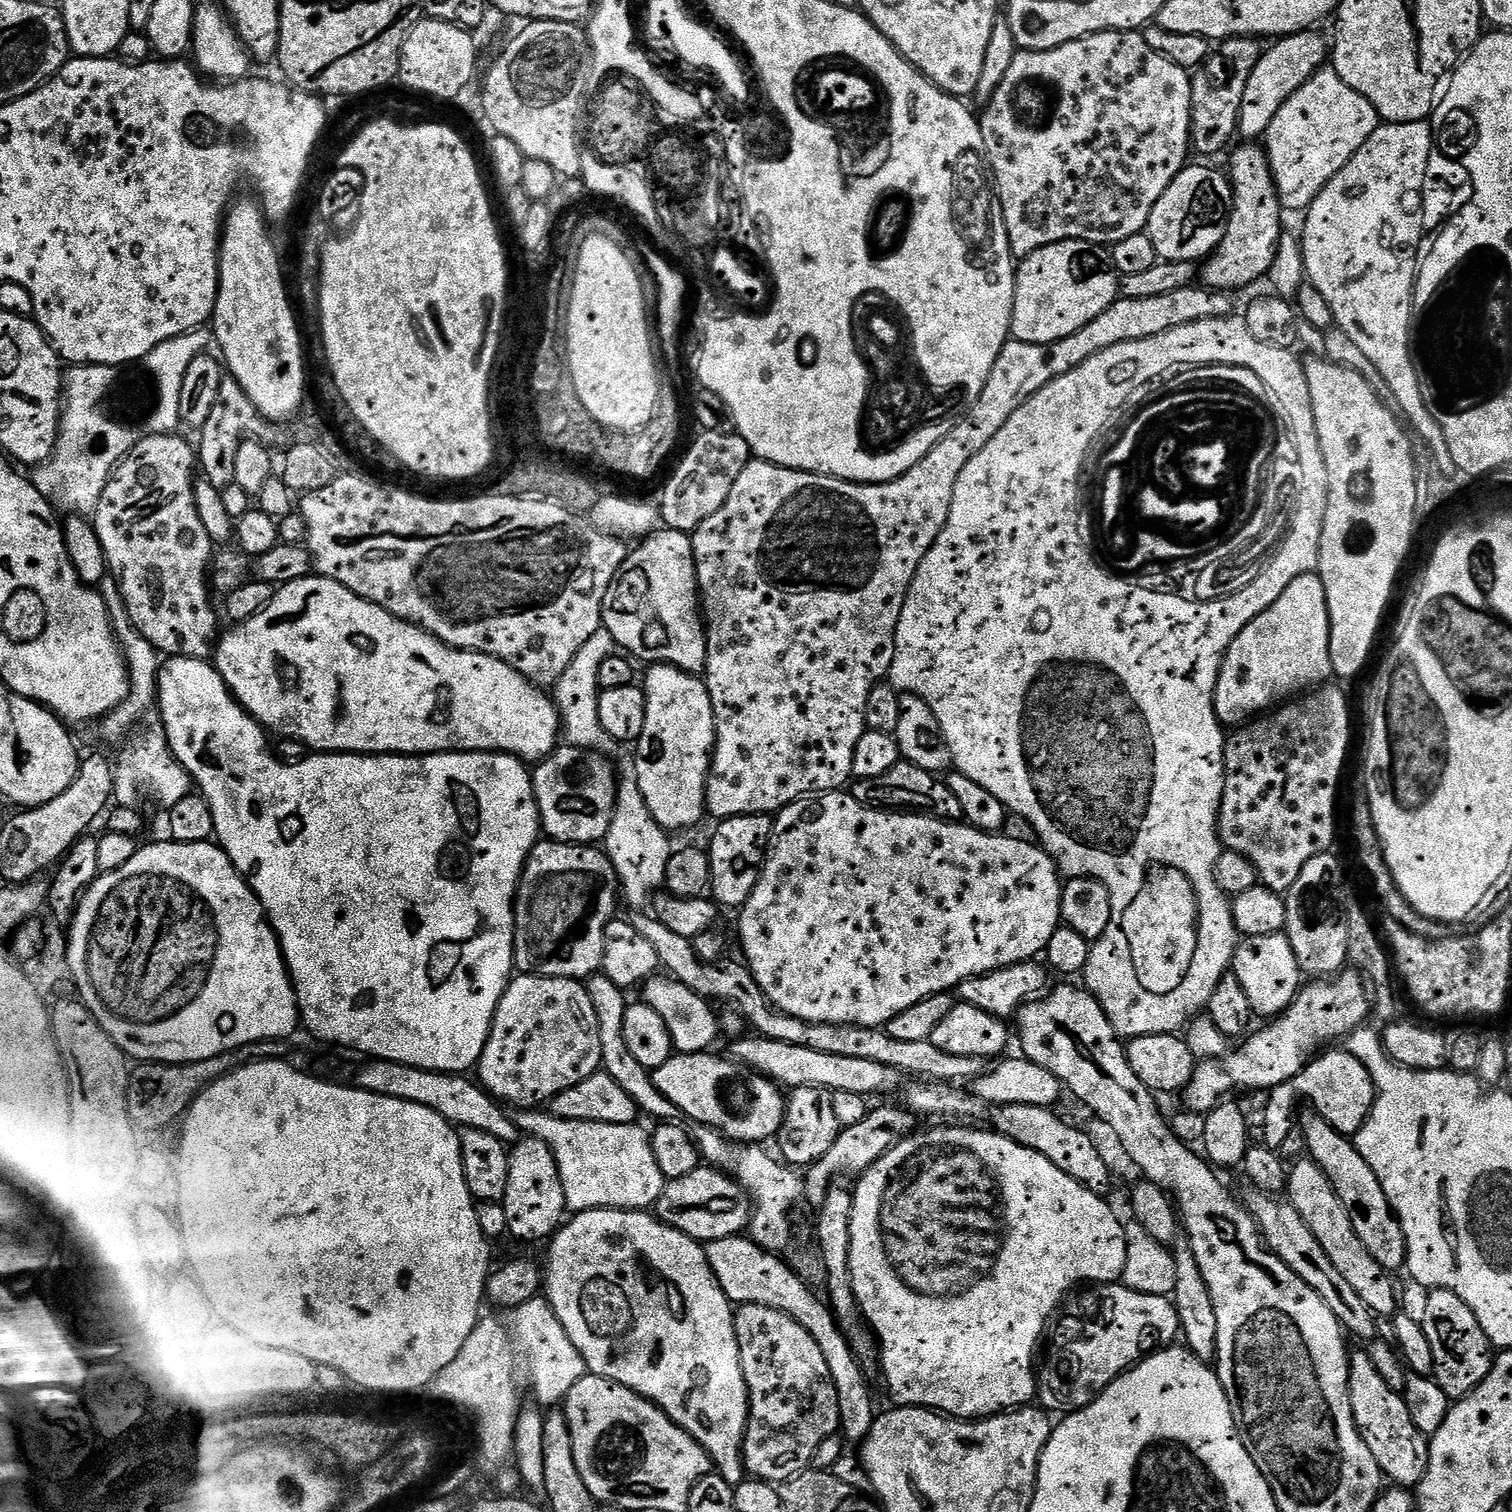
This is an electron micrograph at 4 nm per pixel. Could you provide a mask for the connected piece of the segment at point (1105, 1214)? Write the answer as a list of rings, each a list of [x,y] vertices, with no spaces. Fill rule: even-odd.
[[[976,1126],[944,1127],[948,1128],[932,1128],[929,1132],[920,1130],[908,1136],[902,1143],[894,1145],[885,1156],[878,1158],[878,1162],[874,1162],[874,1166],[867,1168],[855,1181],[852,1198],[854,1210],[850,1222],[850,1278],[863,1319],[878,1341],[878,1364],[884,1367],[884,1380],[892,1395],[891,1403],[901,1408],[927,1408],[949,1418],[975,1422],[1033,1403],[1036,1396],[1034,1361],[1038,1356],[1038,1345],[1054,1313],[1073,1291],[1071,1288],[1075,1284],[1092,1280],[1088,1282],[1099,1286],[1123,1277],[1126,1234],[1125,1225],[1120,1224],[1119,1218],[1112,1213],[1111,1206],[1104,1201],[1105,1197],[1086,1190],[1077,1180],[1070,1178],[1070,1174],[1062,1174],[1062,1170],[1058,1170],[1050,1158],[1042,1158],[1042,1154],[1029,1148],[1020,1148],[1020,1180],[1014,1180],[1012,1156],[1016,1145],[1010,1138],[991,1130],[979,1132]],[[958,1156],[972,1158],[988,1182],[988,1186],[972,1192],[972,1202],[966,1202],[964,1210],[972,1210],[976,1204],[982,1204],[988,1198],[990,1178],[1006,1180],[1009,1232],[1002,1242],[1004,1252],[997,1256],[995,1253],[994,1256],[996,1276],[980,1278],[985,1280],[978,1281],[972,1292],[965,1294],[964,1300],[942,1300],[940,1293],[930,1292],[926,1286],[910,1284],[900,1266],[896,1268],[896,1262],[890,1260],[886,1248],[886,1244],[890,1244],[890,1234],[886,1234],[884,1206],[888,1208],[890,1202],[890,1210],[896,1210],[898,1200],[894,1200],[894,1196],[900,1192],[902,1184],[918,1174],[918,1164],[928,1170],[942,1160]],[[902,1276],[906,1278],[906,1289],[898,1286]]]

